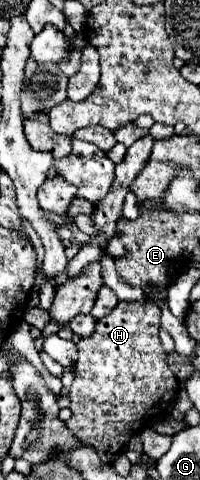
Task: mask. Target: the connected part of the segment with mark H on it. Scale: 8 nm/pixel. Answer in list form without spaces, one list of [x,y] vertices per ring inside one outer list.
[[[147,300],[145,304],[141,304],[141,302],[119,302],[119,304],[113,308],[111,314],[107,314],[103,320],[97,322],[93,336],[83,338],[83,340],[79,340],[79,344],[77,344],[77,348],[79,348],[79,358],[77,358],[77,364],[75,364],[75,380],[73,380],[71,390],[69,390],[73,416],[71,416],[71,420],[67,420],[67,428],[73,430],[73,434],[75,434],[83,444],[93,446],[93,448],[97,450],[97,454],[99,454],[105,462],[109,462],[113,456],[117,456],[117,454],[125,448],[125,444],[129,442],[129,438],[139,432],[139,428],[147,426],[147,424],[149,424],[153,418],[157,418],[157,416],[165,416],[165,414],[169,412],[169,404],[171,404],[171,400],[173,400],[173,396],[175,396],[175,392],[177,392],[177,388],[179,388],[179,386],[177,386],[177,378],[173,376],[173,372],[171,372],[171,368],[169,368],[169,364],[167,364],[167,354],[165,354],[165,350],[163,350],[163,346],[161,346],[161,340],[159,340],[159,322],[161,322],[161,310],[159,310],[159,306],[153,304],[151,300]]]

